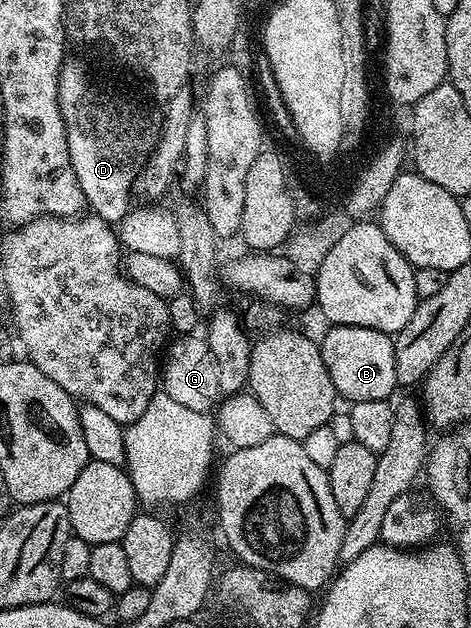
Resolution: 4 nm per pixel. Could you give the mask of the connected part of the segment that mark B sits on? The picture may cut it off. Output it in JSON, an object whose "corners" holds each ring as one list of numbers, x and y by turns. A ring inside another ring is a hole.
{"corners":[[336,323,326,328,319,343,319,352,329,369,329,381,333,381,336,396,347,399,348,404,357,401,390,400,397,391,397,361,395,341,392,336,377,329,361,325,341,325]]}

